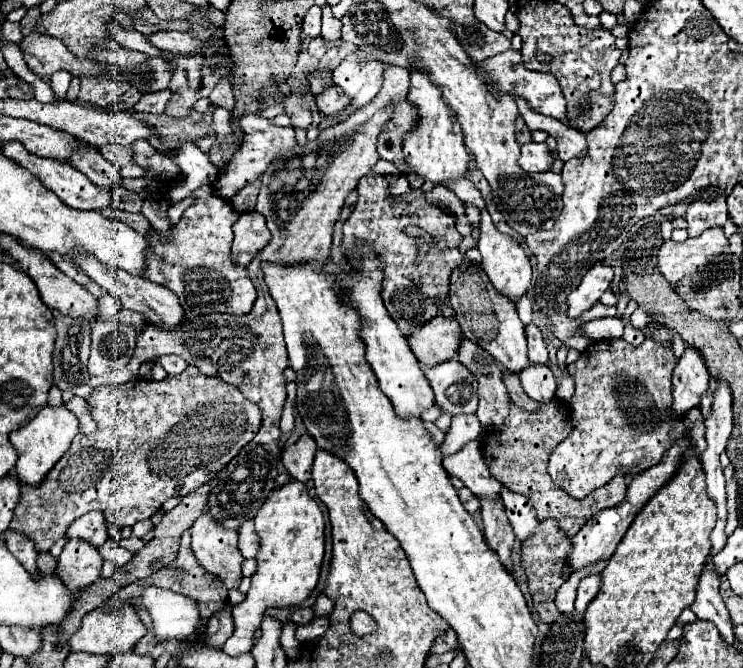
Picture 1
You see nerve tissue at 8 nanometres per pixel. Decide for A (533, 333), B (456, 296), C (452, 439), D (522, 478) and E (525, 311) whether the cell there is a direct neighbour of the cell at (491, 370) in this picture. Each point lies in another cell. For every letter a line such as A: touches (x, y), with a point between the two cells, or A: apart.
A: apart
B: touches (487, 352)
C: touches (479, 422)
D: touches (504, 421)
E: apart

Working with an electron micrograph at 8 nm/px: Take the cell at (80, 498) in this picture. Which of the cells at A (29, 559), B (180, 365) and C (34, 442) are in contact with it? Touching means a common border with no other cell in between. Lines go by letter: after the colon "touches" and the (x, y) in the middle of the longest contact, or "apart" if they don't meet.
A: touches (26, 536)
B: touches (179, 372)
C: touches (53, 466)

